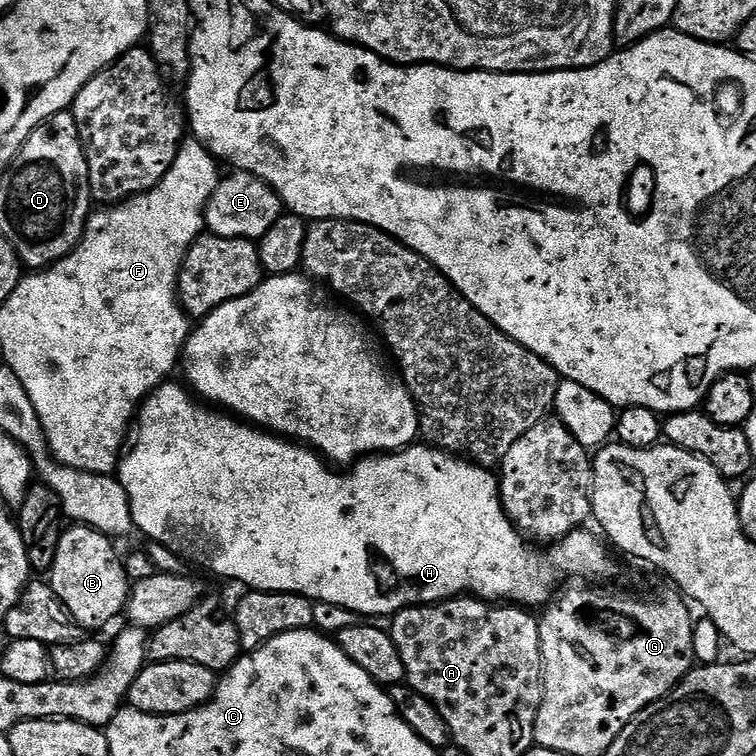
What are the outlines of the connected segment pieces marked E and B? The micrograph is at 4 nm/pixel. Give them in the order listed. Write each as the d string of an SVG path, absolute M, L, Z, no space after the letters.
M233 171L228 175L221 179L208 203L207 231L222 238L259 241L266 234L266 230L270 230L270 226L274 226L274 222L278 222L278 218L285 215L284 203L265 180L251 176L248 172Z
M85 524L68 526L61 531L58 554L54 554L54 566L50 573L50 585L54 594L72 615L72 621L81 629L104 628L111 620L125 615L128 606L130 581L125 561L116 553L109 537Z

